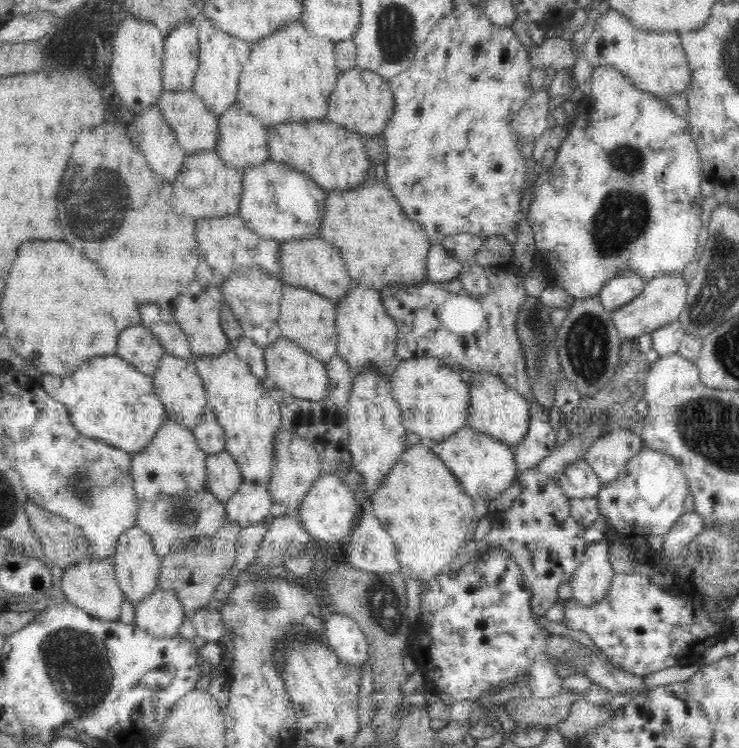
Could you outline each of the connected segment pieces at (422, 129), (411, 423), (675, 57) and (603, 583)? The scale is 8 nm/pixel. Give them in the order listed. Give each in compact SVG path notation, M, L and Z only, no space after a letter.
M464 1L455 7L448 16L441 18L439 23L432 29L432 32L426 37L426 40L416 48L415 59L412 61L410 68L388 78L395 98L395 109L381 132L385 140L386 150L388 150L388 159L385 164L386 184L392 190L392 194L396 196L396 200L400 203L406 218L420 225L432 245L440 245L446 236L452 234L470 233L485 238L494 235L505 235L516 230L515 228L519 222L527 216L526 207L521 202L522 184L527 181L525 174L526 161L522 156L522 146L520 144L488 144L488 132L496 132L498 124L512 124L514 120L518 120L519 110L534 93L530 87L529 78L533 66L529 61L528 47L520 43L519 32L519 26L494 24L476 4Z
M422 357L417 359L399 360L390 374L389 383L391 396L399 404L403 416L403 426L406 431L419 434L423 441L435 442L444 440L447 436L458 432L467 426L470 389L460 375L460 370L449 367L440 359Z
M603 8L594 30L582 45L583 55L592 67L613 66L623 72L640 90L667 99L682 94L690 84L690 63L676 31L650 31L638 28L621 12Z
M607 538L602 541L587 543L585 559L567 580L573 590L572 596L582 605L596 604L610 590L612 578L616 572L613 570L612 563L610 562L608 544L609 541Z

